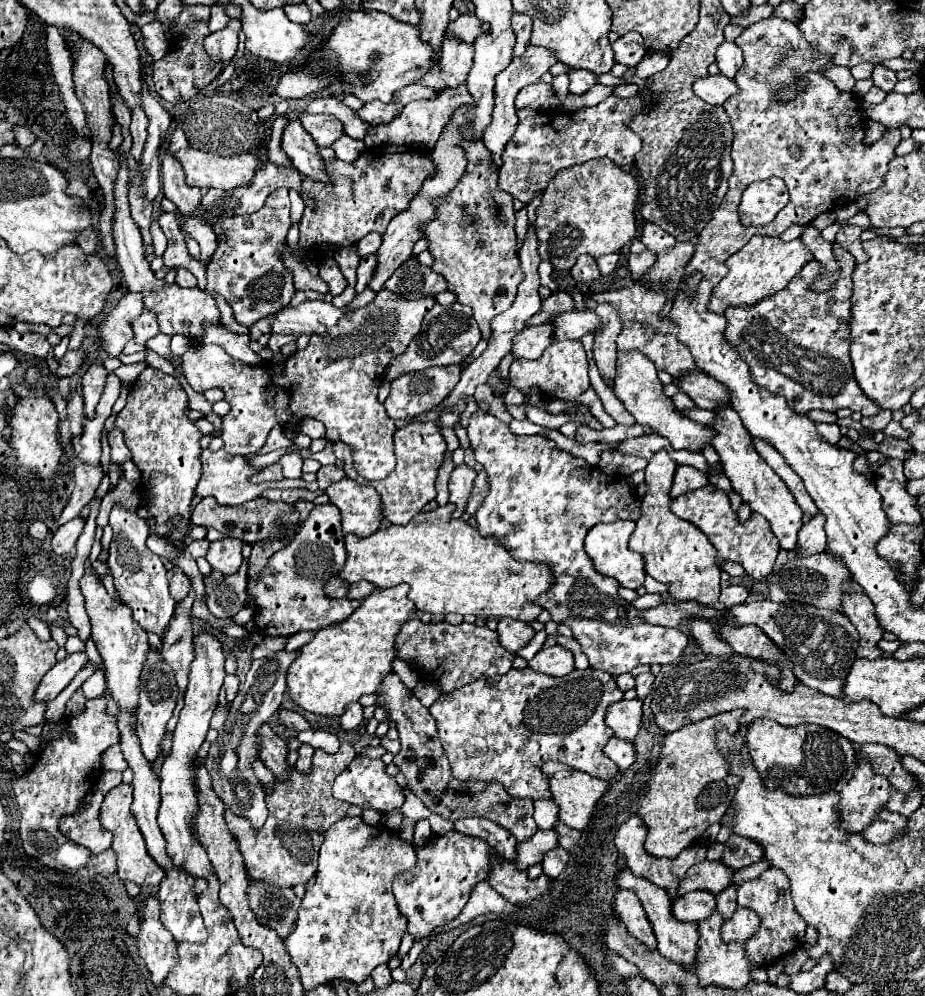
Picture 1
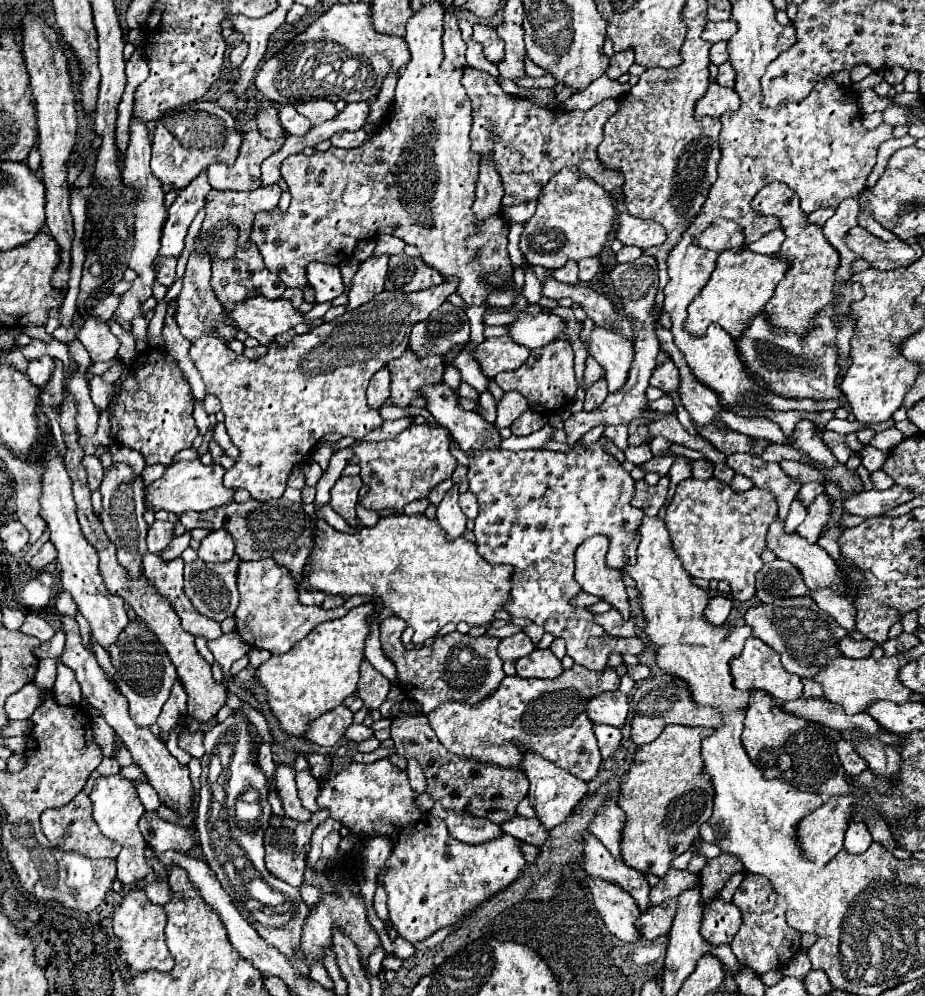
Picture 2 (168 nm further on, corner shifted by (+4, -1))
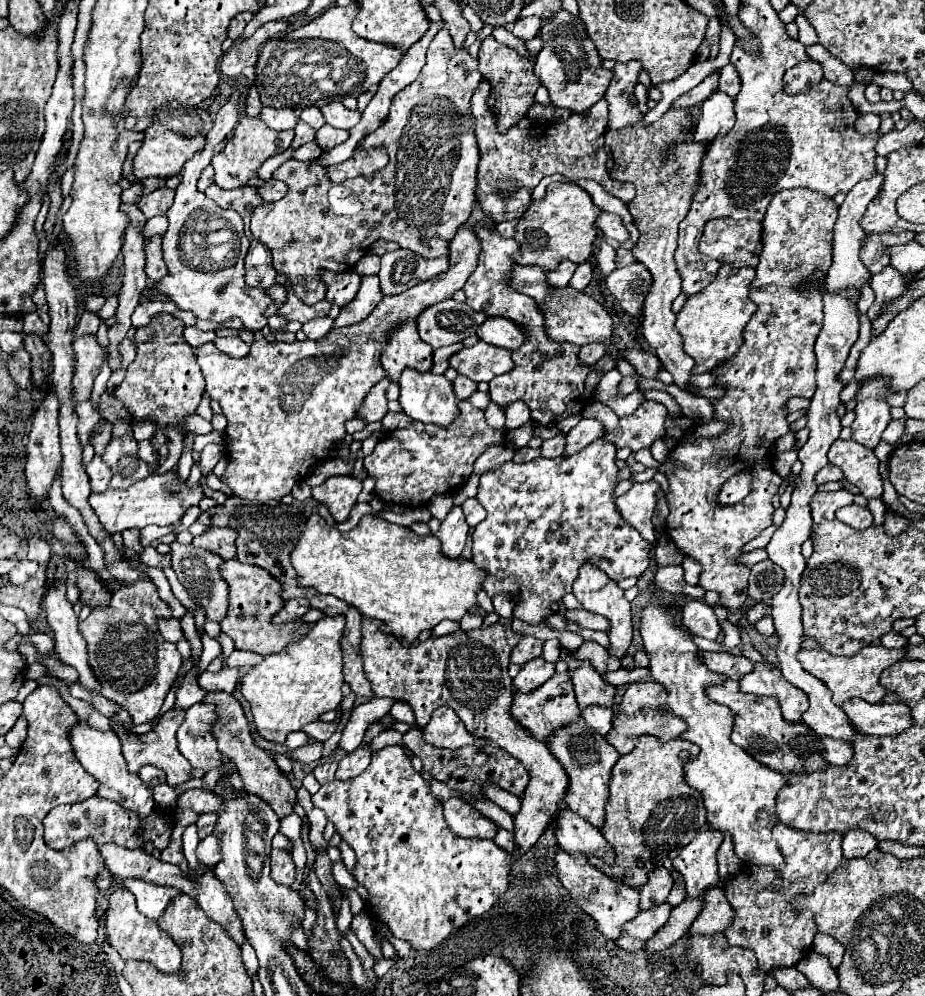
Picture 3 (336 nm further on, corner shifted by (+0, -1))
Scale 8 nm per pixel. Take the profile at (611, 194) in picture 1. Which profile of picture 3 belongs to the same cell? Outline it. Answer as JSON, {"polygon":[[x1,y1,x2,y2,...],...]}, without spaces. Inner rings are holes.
{"polygon":[[551,182,543,200,533,202,515,226,515,240,519,244,519,252,513,262,521,266,533,264,545,272,553,270,563,260,571,260,575,264,587,262,587,258,593,254,593,242,597,238,595,218,599,214,601,210,593,204,591,196,583,188,575,184]]}

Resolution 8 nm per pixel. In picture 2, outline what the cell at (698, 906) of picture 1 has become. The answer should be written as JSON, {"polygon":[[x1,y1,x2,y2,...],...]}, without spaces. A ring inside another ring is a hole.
{"polygon":[[677,900,661,902,661,904,653,906,649,912,639,916,637,928,643,934,643,938,647,938,647,940,665,936,665,934,669,934,669,926,673,924,675,914,677,914]]}

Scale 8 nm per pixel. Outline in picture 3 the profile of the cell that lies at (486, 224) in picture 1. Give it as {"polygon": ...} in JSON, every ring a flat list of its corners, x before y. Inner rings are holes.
{"polygon":[[441,28,429,44,427,62,421,70,421,76,393,98,385,124,361,142,361,146,387,148,389,164,385,168,339,184,327,178,327,168,293,158,273,172,273,178,279,178,287,184,287,194,279,202,265,202,253,210,251,234,255,240,261,240,269,246,275,270,287,274,295,294,305,304,317,304,325,298,325,282,321,280,323,270,343,272,355,268,359,258,363,258,363,254,369,252,369,246,379,238,393,240,401,248,409,248,425,258,449,254,449,242,453,240,457,228,469,218,475,204,479,146,475,140,475,122,469,102,481,80,477,58,469,56,469,52,463,48,457,50,447,28]]}

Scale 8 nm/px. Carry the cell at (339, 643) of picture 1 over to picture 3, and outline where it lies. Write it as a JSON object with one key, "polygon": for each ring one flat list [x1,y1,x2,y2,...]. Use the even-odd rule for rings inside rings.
{"polygon":[[325,616,319,622,315,622,309,630,309,634,305,634,305,638,299,638,297,642,285,646,285,650,265,656,265,660,257,666,253,666,243,678,241,678,241,694,243,698,249,702,251,706,251,714,253,714,253,722,255,722,255,730,271,742,285,742,285,736,289,732,301,730,305,724,315,722,321,714,335,710,339,706,339,702,343,700,341,694,341,686,343,686,343,674,341,674,341,666,343,666,343,654,341,654,341,634,345,630,345,618,341,616]]}

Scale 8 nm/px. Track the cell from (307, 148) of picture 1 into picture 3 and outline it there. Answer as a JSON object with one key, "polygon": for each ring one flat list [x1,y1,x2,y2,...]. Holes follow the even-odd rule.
{"polygon":[[251,86,249,88,249,92,247,92,247,104,245,104,245,110,247,110,247,116,251,116,251,118,257,118,259,116,259,112,261,112,261,100,259,100,259,92,257,92,257,88,255,86]]}

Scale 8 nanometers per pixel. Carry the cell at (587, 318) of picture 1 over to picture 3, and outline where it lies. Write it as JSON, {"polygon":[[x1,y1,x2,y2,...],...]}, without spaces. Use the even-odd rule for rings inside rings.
{"polygon":[[487,318,477,328,477,336,479,336,479,340,489,342,491,346,499,346,499,348,507,348,507,350,515,350,517,346,521,346,527,340,523,330,505,318]]}

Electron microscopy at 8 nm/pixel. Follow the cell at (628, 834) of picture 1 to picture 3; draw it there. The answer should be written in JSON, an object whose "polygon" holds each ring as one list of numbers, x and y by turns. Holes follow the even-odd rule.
{"polygon":[[579,718,577,722,569,722,569,726,561,726,553,738,549,738,547,748,551,754,563,764,567,776,569,776,569,786,563,796,565,804,589,820,595,828,603,826,603,814,605,814,605,802,609,798,609,778,611,778,611,768,620,757,620,754,607,744,601,734,593,734,589,726,585,726,585,720]]}

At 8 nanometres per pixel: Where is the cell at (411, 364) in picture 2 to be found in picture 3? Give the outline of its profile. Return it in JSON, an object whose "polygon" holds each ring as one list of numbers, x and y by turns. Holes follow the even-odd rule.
{"polygon":[[407,322,389,332,389,342,381,352,381,364,393,382,399,382,399,376,405,368,415,368,417,372,427,372,433,366,431,348,421,342,415,322]]}

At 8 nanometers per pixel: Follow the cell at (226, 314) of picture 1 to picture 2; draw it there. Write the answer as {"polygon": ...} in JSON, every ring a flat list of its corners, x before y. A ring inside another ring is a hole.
{"polygon":[[199,174,183,192,179,192,177,200,167,208,169,218,165,222,161,234,161,250,159,256,179,256,183,250,183,238,193,222,197,210,205,204,205,196,211,190,207,176]]}

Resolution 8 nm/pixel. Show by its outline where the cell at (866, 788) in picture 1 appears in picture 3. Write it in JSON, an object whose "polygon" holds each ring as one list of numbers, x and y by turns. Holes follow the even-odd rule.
{"polygon":[[777,824,773,828,773,834,787,866,783,870,777,870,773,866,743,864,723,888,735,912,735,918,727,926,723,936,733,946,753,950,761,970,765,972,777,966,795,966,811,950,813,938,817,934,813,916,805,912,795,912,791,902,799,894,811,894,815,886,823,884,829,872,833,872,843,860,841,834,837,832,811,834]]}

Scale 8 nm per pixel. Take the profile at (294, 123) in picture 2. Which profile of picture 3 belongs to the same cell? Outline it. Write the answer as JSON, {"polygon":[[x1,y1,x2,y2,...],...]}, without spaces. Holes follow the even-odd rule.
{"polygon":[[263,106,259,118,271,128,271,130,289,130,297,124,299,116,291,110,291,108,269,108,269,106]]}

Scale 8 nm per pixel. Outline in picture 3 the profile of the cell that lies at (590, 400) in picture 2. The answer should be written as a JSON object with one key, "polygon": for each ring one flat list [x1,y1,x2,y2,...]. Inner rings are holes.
{"polygon":[[583,418,575,428,571,428,571,432,567,434,567,442,565,442,565,450,563,456,573,456,579,450,587,448,593,440,597,440,603,434,603,424,599,420,591,420,591,418]]}

